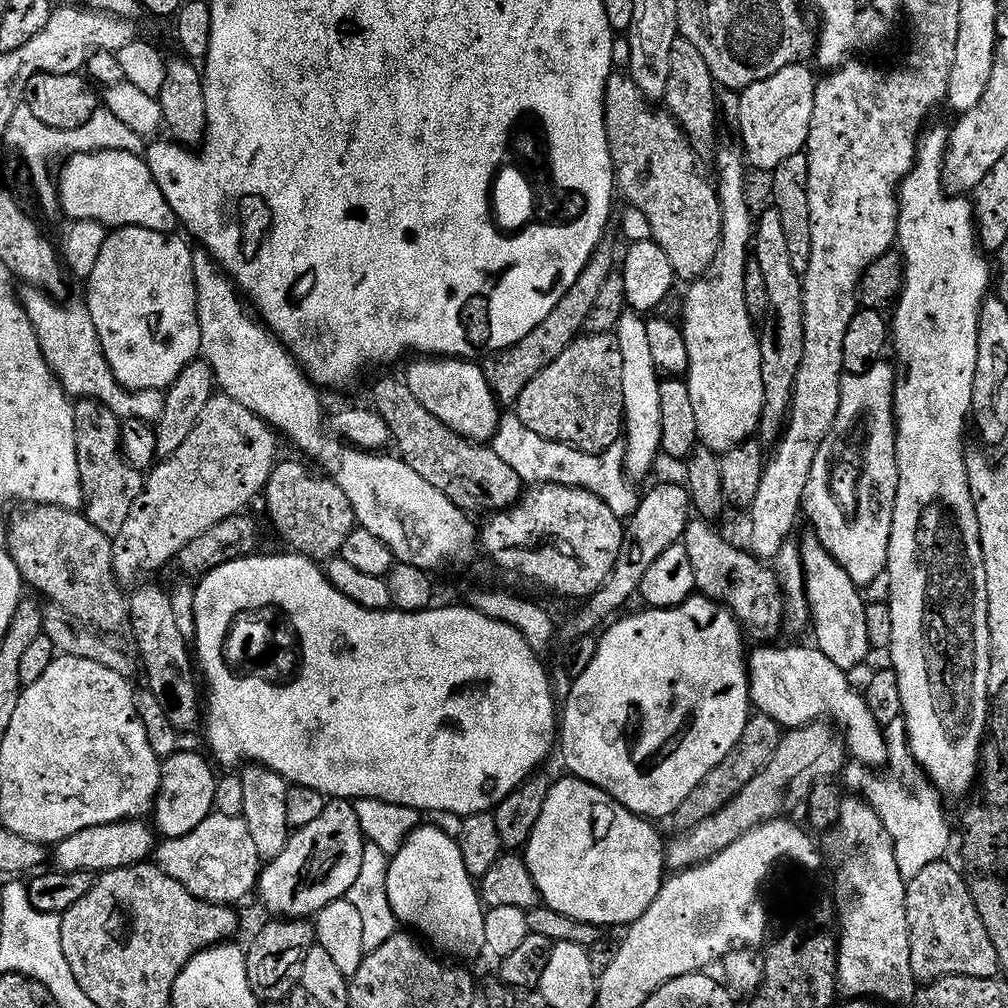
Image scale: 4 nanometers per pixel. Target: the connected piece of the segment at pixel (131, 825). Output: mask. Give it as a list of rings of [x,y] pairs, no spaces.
[[[143,819],[119,820],[102,826],[90,826],[86,830],[78,830],[78,834],[70,834],[70,838],[55,845],[55,867],[62,872],[99,874],[126,866],[143,864],[153,855],[158,844],[157,833],[149,825],[148,829],[144,823]]]

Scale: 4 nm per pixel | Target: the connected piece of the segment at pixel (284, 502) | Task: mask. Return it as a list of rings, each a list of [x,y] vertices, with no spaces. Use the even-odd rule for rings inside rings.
[[[281,459],[270,474],[262,500],[268,503],[268,516],[293,553],[327,562],[339,557],[346,538],[358,525],[350,498],[330,478],[321,476],[312,476],[311,470],[296,460]]]

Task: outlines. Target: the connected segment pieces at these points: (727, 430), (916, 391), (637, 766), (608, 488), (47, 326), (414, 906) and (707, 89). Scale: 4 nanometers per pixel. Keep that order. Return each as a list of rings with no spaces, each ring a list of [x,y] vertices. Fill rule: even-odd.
[[[723,148],[719,149],[714,160],[714,165],[720,171],[718,195],[722,210],[722,242],[708,274],[687,285],[688,297],[684,300],[684,320],[682,319],[686,354],[690,354],[686,383],[690,399],[694,401],[699,443],[717,454],[728,452],[734,446],[753,439],[762,418],[762,350],[757,329],[752,329],[754,317],[748,313],[744,285],[750,263],[750,249],[754,244],[754,212],[752,216],[752,208],[748,205],[748,184],[744,181],[745,157],[737,149],[736,153],[732,148]]]
[[[932,128],[921,135],[916,150],[916,166],[900,185],[900,221],[896,231],[898,251],[904,257],[904,288],[895,301],[896,313],[890,316],[890,344],[900,355],[900,364],[896,369],[896,394],[894,411],[896,413],[896,461],[898,462],[898,494],[894,502],[894,522],[890,530],[890,554],[886,569],[888,580],[888,597],[886,603],[890,610],[890,618],[894,618],[894,638],[890,655],[890,667],[898,674],[898,686],[902,689],[902,710],[905,726],[908,728],[908,747],[910,756],[918,765],[924,767],[928,780],[945,797],[964,796],[978,784],[982,753],[986,747],[986,737],[990,732],[990,666],[992,665],[992,639],[988,625],[988,579],[986,578],[986,562],[982,554],[980,527],[978,526],[978,510],[974,506],[974,498],[968,481],[968,461],[964,448],[964,420],[969,419],[972,410],[972,391],[974,390],[974,374],[978,370],[978,330],[980,329],[980,311],[986,297],[994,284],[994,272],[988,269],[989,257],[980,247],[976,235],[976,217],[971,199],[957,198],[949,194],[944,186],[944,152],[948,149],[949,129]]]
[[[693,594],[686,602],[673,608],[648,608],[644,612],[636,612],[625,620],[617,619],[603,629],[604,637],[599,637],[594,654],[594,662],[586,666],[582,675],[571,681],[572,693],[568,696],[568,705],[562,708],[562,723],[558,728],[558,752],[562,763],[569,773],[577,776],[579,780],[590,782],[598,786],[606,794],[610,794],[626,810],[636,816],[643,816],[653,822],[667,821],[694,794],[694,790],[738,746],[738,738],[742,738],[742,730],[746,730],[749,716],[753,715],[754,705],[752,695],[748,689],[748,665],[746,663],[746,648],[744,652],[745,633],[735,616],[727,607],[711,600],[709,596]]]
[[[508,410],[500,417],[500,425],[490,441],[490,447],[494,454],[498,454],[498,458],[505,460],[514,469],[514,474],[518,474],[525,485],[565,484],[567,488],[581,488],[592,492],[602,498],[602,502],[606,502],[606,506],[610,506],[616,517],[623,521],[627,521],[638,510],[641,493],[636,492],[637,485],[625,469],[623,443],[614,443],[605,452],[583,452],[568,444],[542,438],[534,434],[534,430],[526,430],[515,411]]]
[[[31,286],[25,287],[24,292],[24,312],[23,315],[26,317],[28,315],[28,320],[30,323],[30,330],[34,334],[38,334],[38,346],[42,346],[42,354],[46,358],[46,362],[50,366],[52,373],[58,378],[58,382],[64,388],[64,393],[66,393],[69,398],[75,398],[77,401],[82,400],[96,400],[102,406],[106,406],[106,410],[113,412],[122,422],[126,420],[141,420],[147,424],[155,425],[157,420],[162,418],[162,412],[166,410],[166,398],[164,397],[164,392],[161,390],[138,390],[137,392],[129,392],[128,389],[121,386],[118,382],[118,378],[114,378],[114,374],[110,370],[110,366],[106,362],[106,354],[102,350],[102,342],[98,338],[98,330],[94,330],[94,318],[90,318],[87,307],[83,303],[80,304],[68,304],[64,305],[59,299],[53,298],[46,292],[40,291],[38,288],[33,288]]]
[[[422,824],[408,836],[402,850],[391,857],[387,872],[387,893],[399,923],[427,938],[440,950],[460,958],[476,958],[486,950],[486,909],[475,879],[466,870],[459,841],[436,826]]]
[[[677,38],[670,58],[670,78],[666,82],[666,94],[663,98],[667,111],[680,123],[680,128],[688,136],[690,146],[696,151],[701,161],[713,159],[717,151],[716,112],[718,116],[718,85],[712,79],[710,66],[702,58],[694,42]],[[713,151],[713,152],[712,152]]]

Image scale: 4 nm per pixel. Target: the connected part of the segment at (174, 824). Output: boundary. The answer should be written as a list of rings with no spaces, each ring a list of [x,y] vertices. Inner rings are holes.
[[[177,750],[173,756],[167,757],[160,765],[160,792],[156,795],[154,828],[161,837],[167,839],[182,838],[183,835],[188,835],[198,826],[202,826],[202,822],[216,806],[214,794],[216,793],[217,773],[212,773],[211,766],[198,753],[184,751]]]

